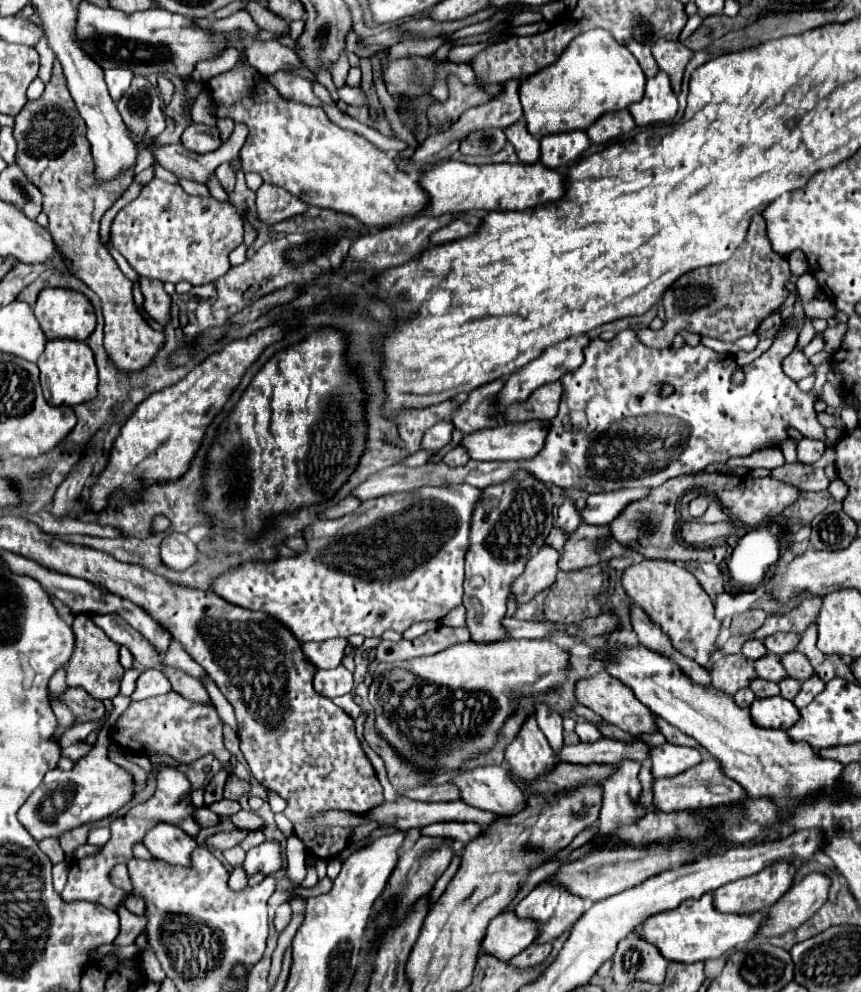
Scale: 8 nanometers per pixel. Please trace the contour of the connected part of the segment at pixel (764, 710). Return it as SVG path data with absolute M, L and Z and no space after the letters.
M775 696L775 698L757 698L751 704L751 718L763 728L781 728L787 730L799 720L799 710L793 702Z

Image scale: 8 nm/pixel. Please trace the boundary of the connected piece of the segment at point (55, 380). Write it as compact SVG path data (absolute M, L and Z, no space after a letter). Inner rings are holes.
M48 340L37 366L40 370L39 378L44 398L51 406L77 406L97 396L97 366L93 360L93 352L86 343L76 340Z

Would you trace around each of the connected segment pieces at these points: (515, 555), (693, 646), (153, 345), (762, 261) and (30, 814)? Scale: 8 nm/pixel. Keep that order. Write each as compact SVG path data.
M515 472L507 484L493 484L483 490L483 500L475 504L469 528L469 550L465 556L465 592L463 606L467 608L467 628L471 640L493 642L505 636L501 620L507 612L507 596L515 578L523 574L525 562L545 544L553 528L553 498L549 488L527 476Z
M641 560L623 572L623 588L641 606L655 624L671 638L673 646L705 666L713 650L717 650L719 622L713 616L713 604L707 592L701 588L697 578L681 564L671 560Z
M57 60L53 64L53 74L51 74L51 80L45 86L43 96L37 98L37 100L29 100L25 104L25 108L15 116L13 136L17 140L17 164L19 164L19 168L23 168L27 180L31 180L43 192L43 212L49 216L49 232L53 236L55 246L69 260L71 272L79 280L83 280L101 300L103 318L105 318L105 340L103 340L103 344L105 344L107 358L111 360L113 368L123 372L123 374L131 374L131 372L139 372L139 370L147 368L151 362L155 362L155 356L159 354L159 350L163 350L165 336L161 332L153 330L147 324L147 320L143 320L143 316L139 314L139 310L133 304L133 294L131 294L133 282L129 278L125 278L125 274L119 270L113 256L99 242L99 220L105 214L105 210L109 210L131 185L135 175L134 168L119 174L115 180L105 182L105 184L99 184L95 180L93 174L95 164L91 155L90 143L85 138L85 122L79 116L75 102L73 102L67 86L65 86L65 76L63 76L61 64Z
M761 214L753 216L747 238L739 244L735 256L723 264L713 264L705 268L695 268L695 272L687 272L667 288L665 292L665 324L661 330L641 328L637 330L637 338L641 344L663 350L671 346L673 338L681 332L695 332L699 336L717 338L723 342L737 342L743 336L755 334L759 324L779 310L789 292L785 282L789 280L789 264L781 258L769 244L767 224Z
M117 695L112 701L114 709L99 732L93 750L87 756L75 760L75 766L71 770L49 770L43 778L43 784L19 808L19 822L33 834L35 840L43 840L47 836L61 836L63 832L73 830L81 824L109 818L133 800L135 780L131 772L113 764L108 758L111 728L130 702L130 697Z

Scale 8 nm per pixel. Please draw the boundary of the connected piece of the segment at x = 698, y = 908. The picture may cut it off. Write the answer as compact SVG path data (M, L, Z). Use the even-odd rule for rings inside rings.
M703 894L699 900L689 898L675 910L659 912L647 918L641 926L637 926L637 932L645 940L653 942L667 960L699 962L699 960L709 960L709 958L721 958L725 952L753 940L759 934L763 920L765 920L763 912L755 912L755 914L719 912L713 904L713 896Z

